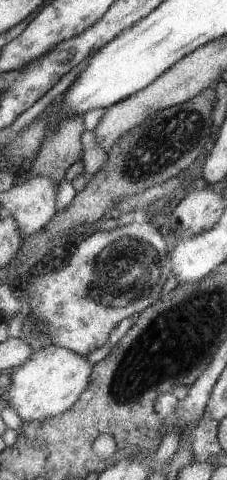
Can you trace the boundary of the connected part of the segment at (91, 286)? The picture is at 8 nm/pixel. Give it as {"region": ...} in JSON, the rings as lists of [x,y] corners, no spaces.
{"region":[[[137,218],[128,225],[117,226],[114,229],[94,231],[84,241],[75,247],[71,260],[66,267],[28,277],[23,284],[30,284],[30,310],[44,331],[52,337],[54,345],[72,349],[74,353],[88,355],[102,347],[112,329],[124,321],[126,317],[141,313],[154,305],[160,297],[160,292],[166,279],[172,273],[172,261],[166,251],[166,239],[156,227],[156,221],[150,218]]]}

